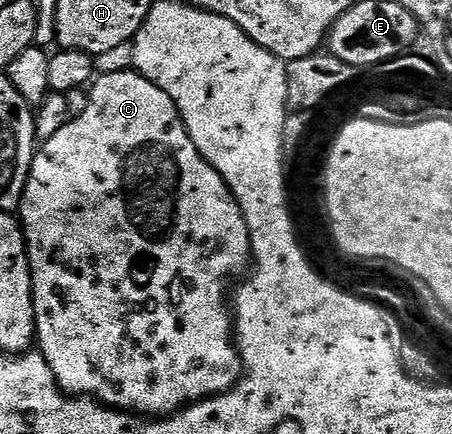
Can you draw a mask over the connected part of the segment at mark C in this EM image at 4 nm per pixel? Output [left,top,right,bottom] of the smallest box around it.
[18,69,252,417]

